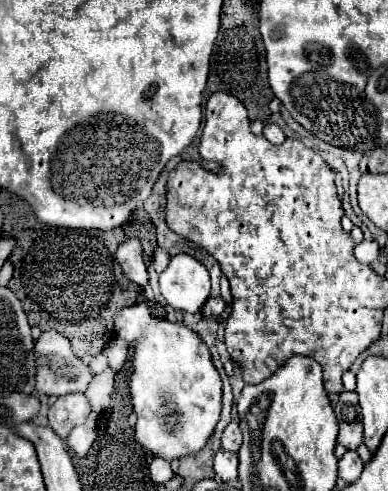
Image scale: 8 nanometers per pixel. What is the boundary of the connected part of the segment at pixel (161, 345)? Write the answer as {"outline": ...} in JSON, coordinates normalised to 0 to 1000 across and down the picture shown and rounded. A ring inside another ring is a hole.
{"outline":[[[374,619],[302,635],[296,676],[343,705],[338,819],[353,843],[353,900],[425,937],[513,921],[570,843],[570,770],[528,697],[477,660],[389,648]]]}

